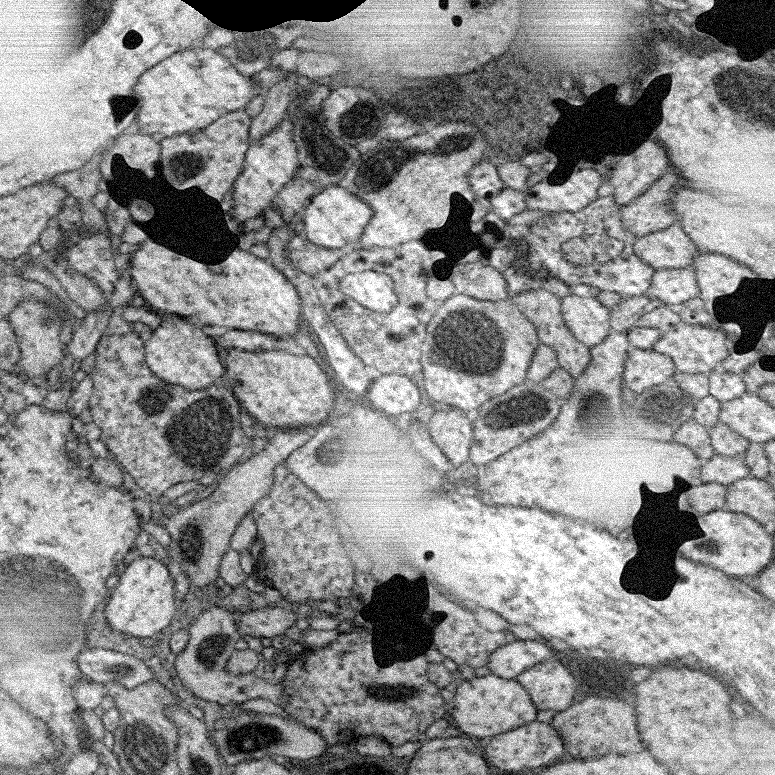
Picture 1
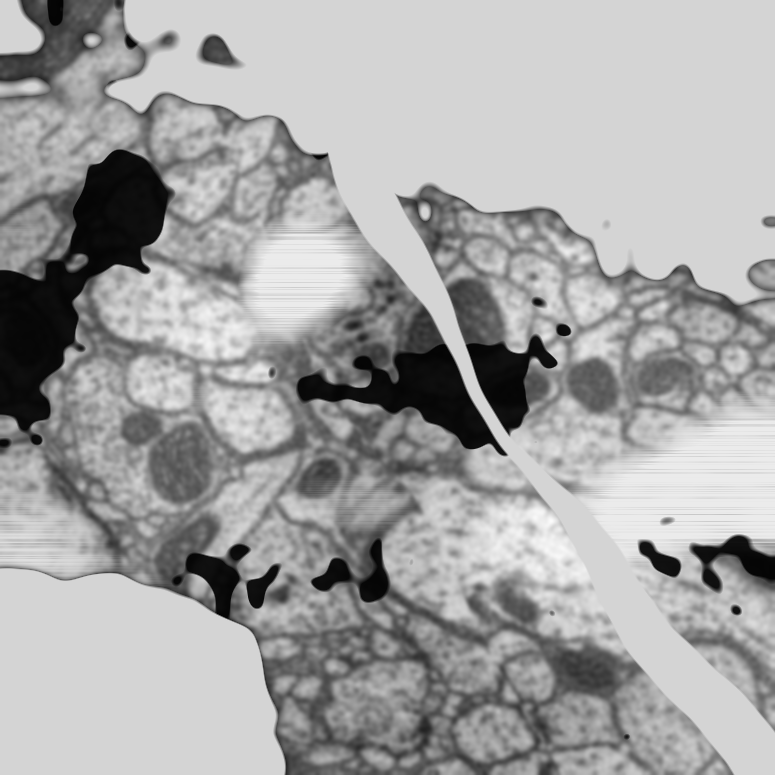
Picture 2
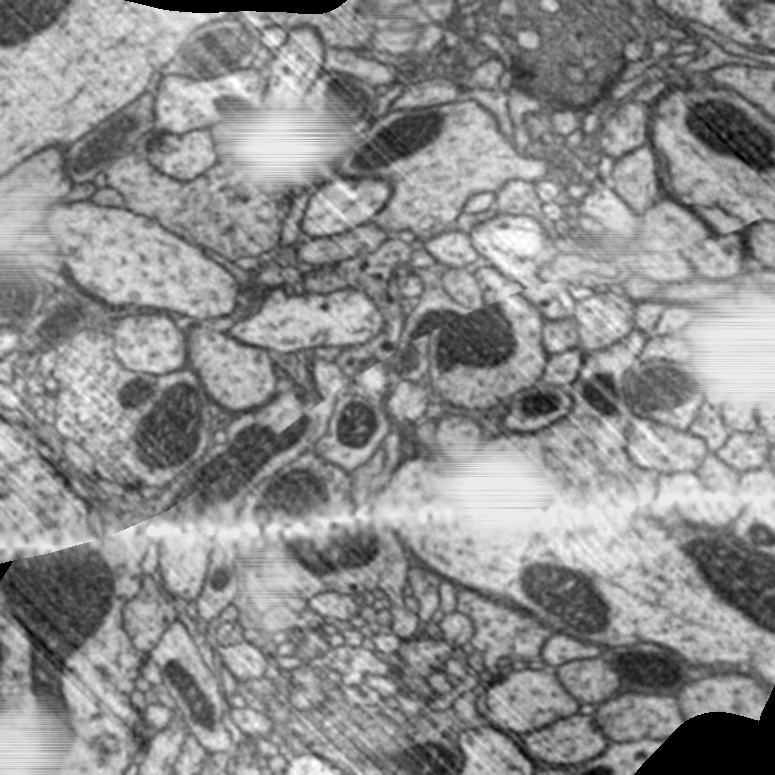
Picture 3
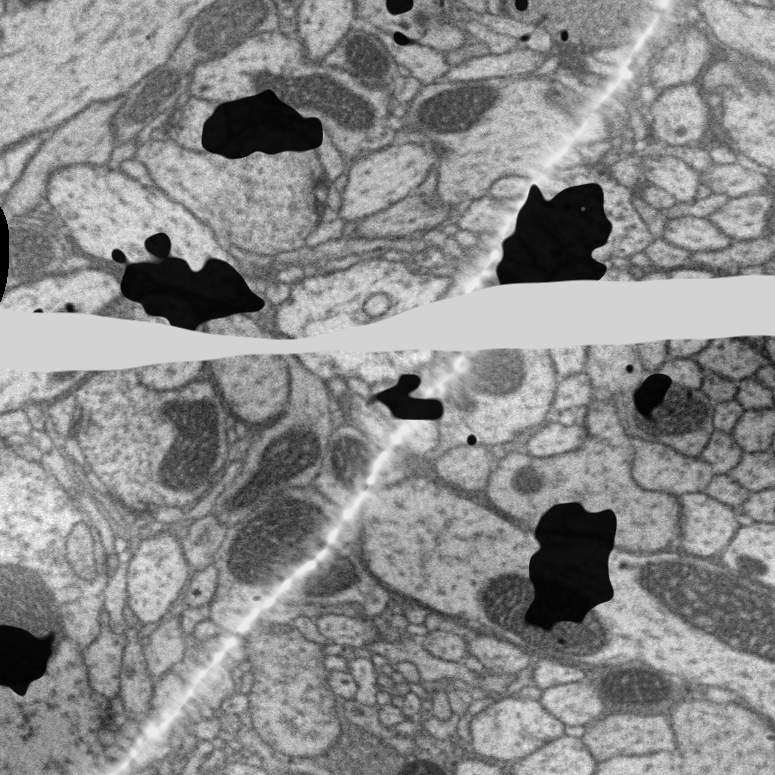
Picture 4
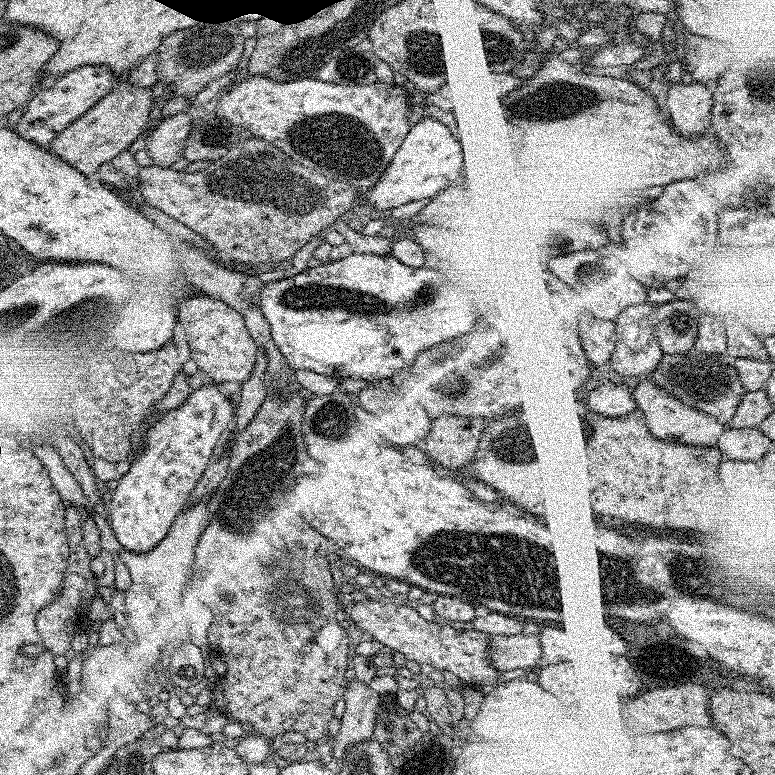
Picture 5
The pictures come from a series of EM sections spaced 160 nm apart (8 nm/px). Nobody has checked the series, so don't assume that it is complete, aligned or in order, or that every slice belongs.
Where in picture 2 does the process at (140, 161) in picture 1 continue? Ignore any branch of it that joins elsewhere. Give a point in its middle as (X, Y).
(235, 250)

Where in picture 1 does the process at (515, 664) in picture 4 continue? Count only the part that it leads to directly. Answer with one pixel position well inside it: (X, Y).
(455, 632)

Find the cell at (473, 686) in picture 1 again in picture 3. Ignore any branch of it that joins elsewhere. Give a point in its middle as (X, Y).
(524, 701)

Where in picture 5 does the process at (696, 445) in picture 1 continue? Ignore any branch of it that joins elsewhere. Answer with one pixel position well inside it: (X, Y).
(754, 408)

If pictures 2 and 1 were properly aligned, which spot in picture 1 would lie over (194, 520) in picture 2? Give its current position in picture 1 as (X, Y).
(214, 483)

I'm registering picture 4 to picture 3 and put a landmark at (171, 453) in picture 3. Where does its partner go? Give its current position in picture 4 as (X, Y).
(192, 485)

